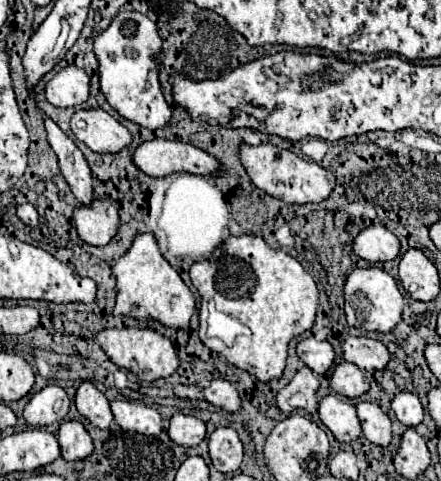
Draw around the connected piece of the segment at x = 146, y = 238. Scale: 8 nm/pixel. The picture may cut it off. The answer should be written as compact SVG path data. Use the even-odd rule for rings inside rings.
M139 233L131 249L113 263L117 277L117 305L113 315L129 315L135 319L157 319L167 327L187 329L195 311L195 297L183 283L179 273L163 259L151 233Z

